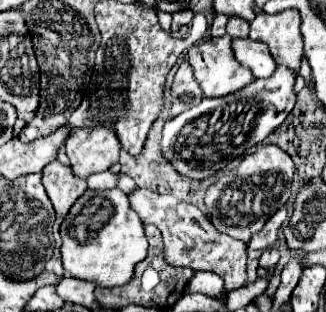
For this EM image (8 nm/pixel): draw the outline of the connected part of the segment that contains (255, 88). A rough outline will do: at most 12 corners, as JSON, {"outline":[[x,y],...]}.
{"outline":[[278,66],[238,94],[166,122],[164,156],[214,176],[260,144],[296,104]]}

